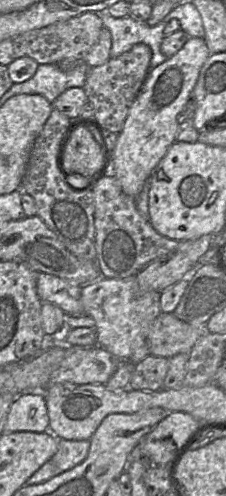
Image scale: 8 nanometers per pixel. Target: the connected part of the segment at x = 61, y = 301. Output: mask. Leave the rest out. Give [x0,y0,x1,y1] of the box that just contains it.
[36,273,83,316]

